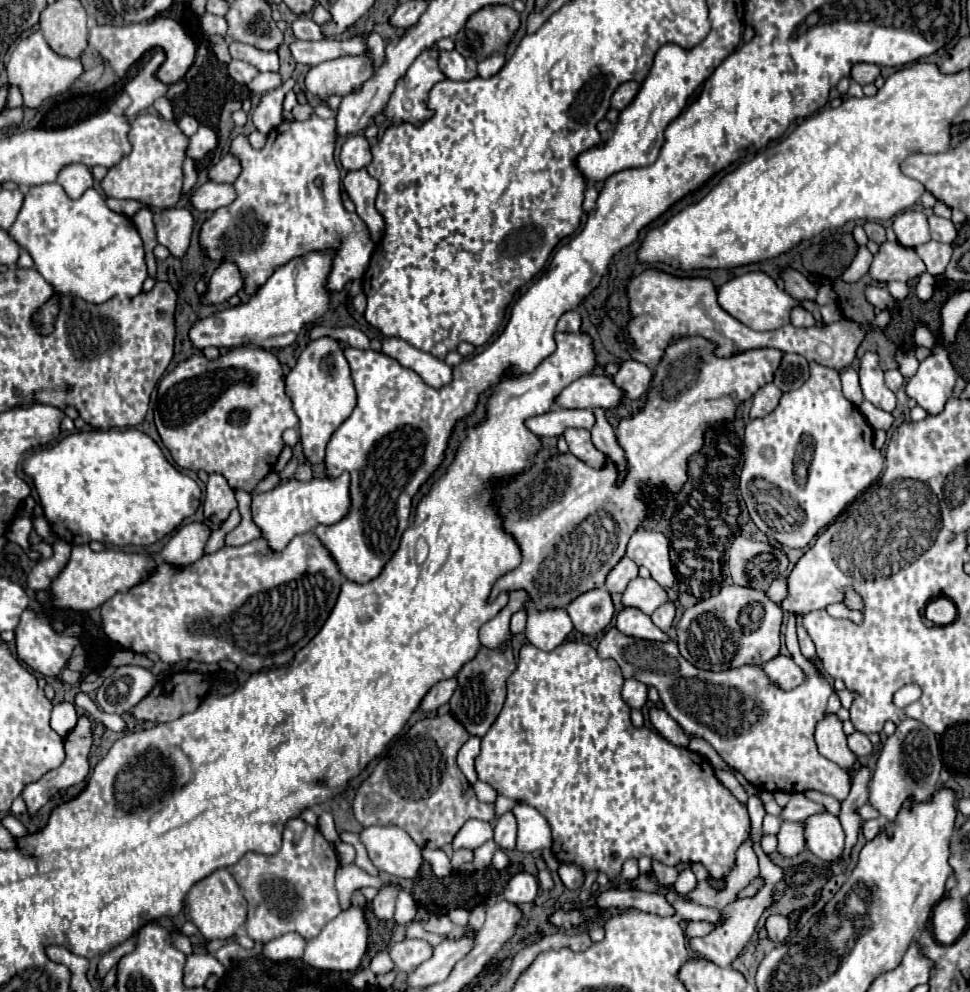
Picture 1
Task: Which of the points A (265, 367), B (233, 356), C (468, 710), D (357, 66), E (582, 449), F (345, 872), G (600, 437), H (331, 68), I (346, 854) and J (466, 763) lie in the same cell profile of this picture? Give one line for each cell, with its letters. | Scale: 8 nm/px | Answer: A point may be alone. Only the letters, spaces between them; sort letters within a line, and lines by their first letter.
A B
C
D H
E
F
G
I
J

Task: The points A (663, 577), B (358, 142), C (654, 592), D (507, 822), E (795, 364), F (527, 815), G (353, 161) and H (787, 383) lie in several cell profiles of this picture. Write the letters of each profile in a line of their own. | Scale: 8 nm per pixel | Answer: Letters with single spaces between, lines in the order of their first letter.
A
B G
C
D
E H
F

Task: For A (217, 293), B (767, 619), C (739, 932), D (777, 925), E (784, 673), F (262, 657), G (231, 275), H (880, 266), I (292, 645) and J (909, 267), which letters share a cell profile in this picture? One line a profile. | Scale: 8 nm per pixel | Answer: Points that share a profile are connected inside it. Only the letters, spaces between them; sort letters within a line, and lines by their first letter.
A G
B
C
D
E
F I
H J

